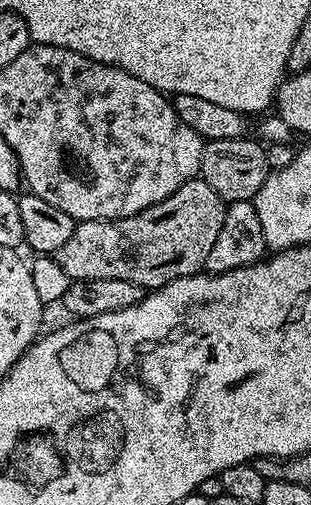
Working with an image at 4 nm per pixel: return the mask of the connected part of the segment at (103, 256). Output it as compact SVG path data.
M201 178L185 182L169 198L120 220L80 220L69 242L54 258L72 280L125 278L145 290L154 290L177 278L200 275L206 269L209 250L221 234L227 204Z

